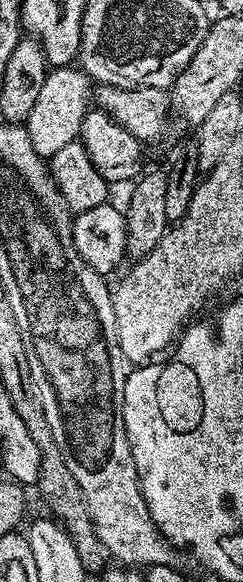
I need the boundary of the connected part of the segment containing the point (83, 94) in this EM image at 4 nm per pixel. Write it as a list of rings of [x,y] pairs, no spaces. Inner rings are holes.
[[[82,67],[51,68],[41,86],[37,102],[33,105],[33,110],[29,110],[25,121],[29,142],[33,142],[33,150],[37,150],[41,157],[50,158],[67,143],[78,140],[81,122],[89,111],[92,100],[93,81]]]

